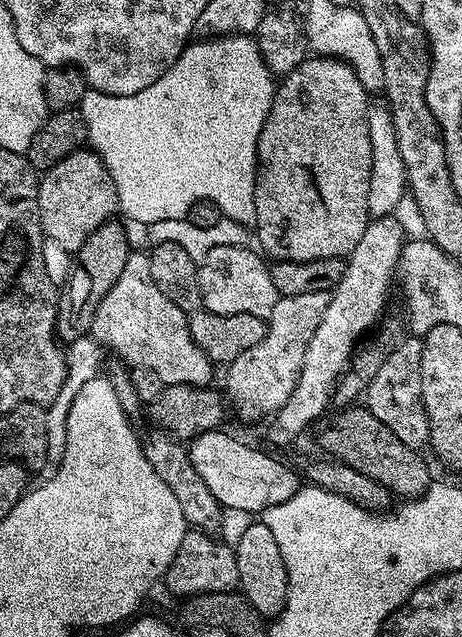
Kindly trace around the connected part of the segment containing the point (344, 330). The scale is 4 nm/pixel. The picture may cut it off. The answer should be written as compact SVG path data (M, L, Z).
M394 216L374 218L368 224L365 235L361 235L361 243L357 243L351 256L346 258L345 275L330 294L329 307L325 307L325 315L321 315L321 323L317 323L313 339L309 339L309 348L305 351L305 363L301 363L297 387L293 387L293 395L285 399L285 403L270 422L273 444L287 445L290 441L297 440L326 411L327 404L332 404L335 384L346 371L352 353L364 334L380 320L391 285L393 289L393 278L399 267L399 256L405 240L403 229L395 220Z

